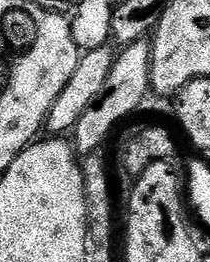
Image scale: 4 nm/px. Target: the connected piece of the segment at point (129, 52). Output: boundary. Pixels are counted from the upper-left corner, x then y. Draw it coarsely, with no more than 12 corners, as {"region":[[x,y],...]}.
{"region":[[128,44],[71,133],[98,151],[150,95],[153,49]]}

